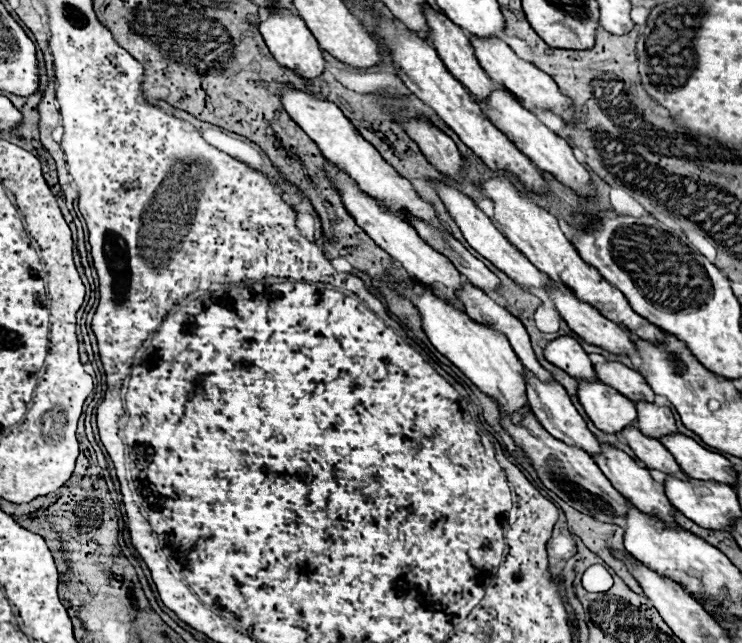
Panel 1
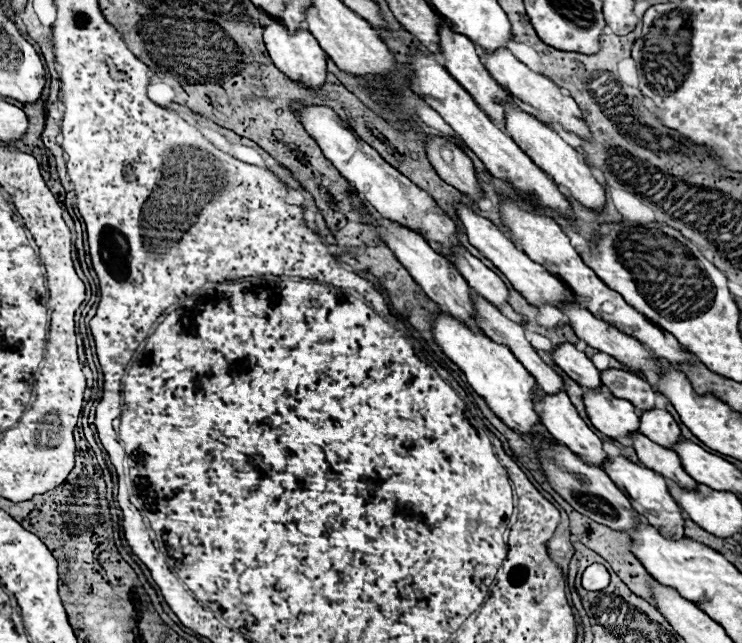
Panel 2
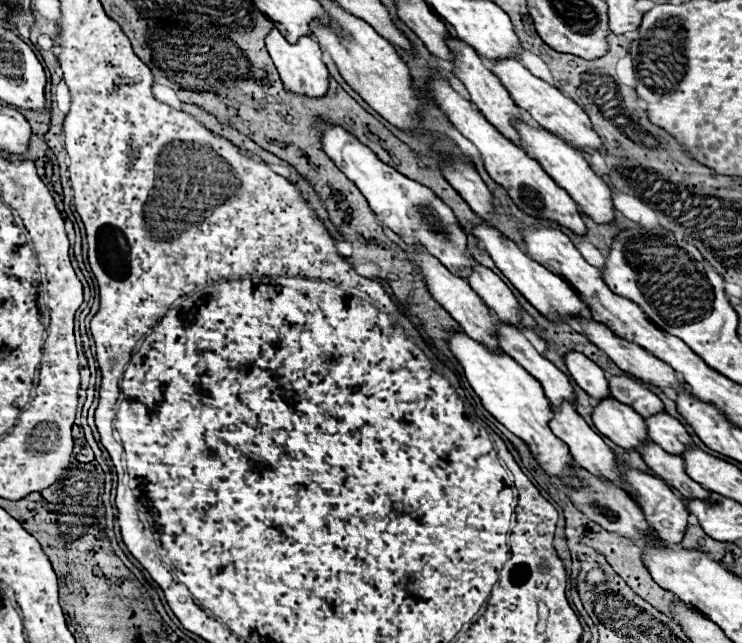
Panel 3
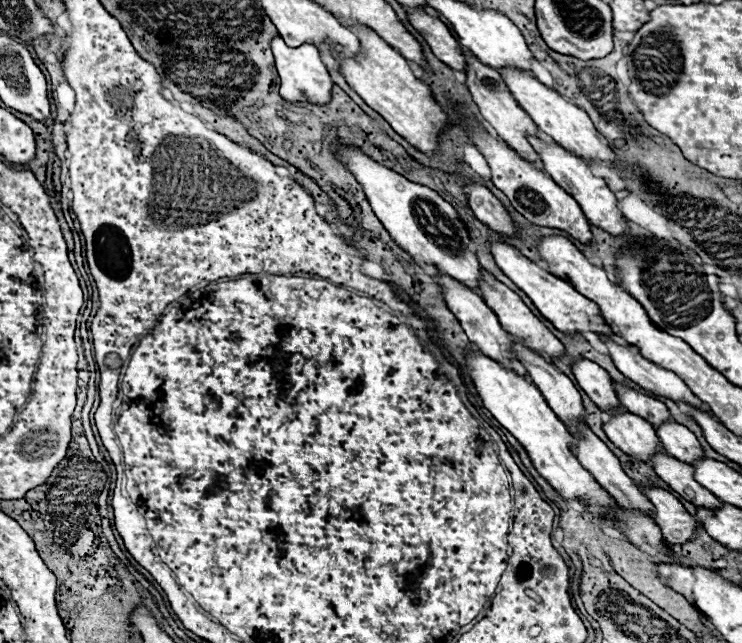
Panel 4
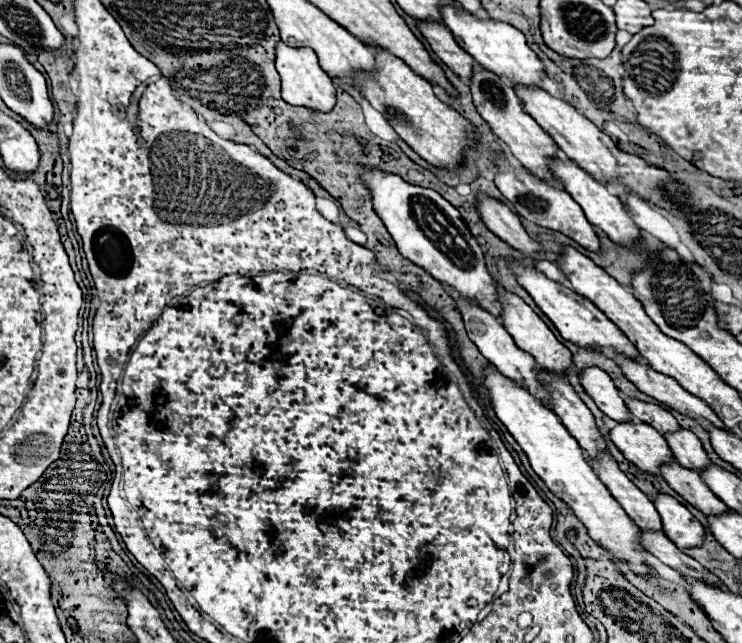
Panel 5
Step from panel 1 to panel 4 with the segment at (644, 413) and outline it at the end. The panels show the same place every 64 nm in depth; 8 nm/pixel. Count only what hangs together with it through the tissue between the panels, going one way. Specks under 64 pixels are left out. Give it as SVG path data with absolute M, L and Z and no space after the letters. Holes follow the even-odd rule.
M674 420L662 422L660 426L656 426L656 434L658 434L662 448L670 456L674 456L686 464L690 464L702 456L702 448L700 448L696 436L686 426L682 426Z

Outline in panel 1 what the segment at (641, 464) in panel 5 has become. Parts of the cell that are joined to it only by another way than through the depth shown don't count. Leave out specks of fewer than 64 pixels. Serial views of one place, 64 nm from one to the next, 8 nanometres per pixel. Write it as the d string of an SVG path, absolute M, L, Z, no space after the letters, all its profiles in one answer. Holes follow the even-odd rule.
M578 380L578 398L590 420L604 432L618 434L636 420L634 402L600 380Z

